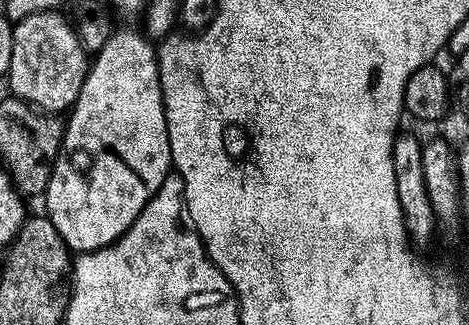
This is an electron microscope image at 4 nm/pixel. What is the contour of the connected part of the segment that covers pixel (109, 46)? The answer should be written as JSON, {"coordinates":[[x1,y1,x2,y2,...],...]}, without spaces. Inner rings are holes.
{"coordinates":[[115,28,104,47,93,54,84,87,80,87,80,95,65,118,62,146,44,194,45,216,49,217,52,227,60,231,64,243,75,254,103,249,105,245,121,239,128,227,132,227,140,211,144,211,148,199,160,191,171,171,168,123,155,46,145,32]]}

